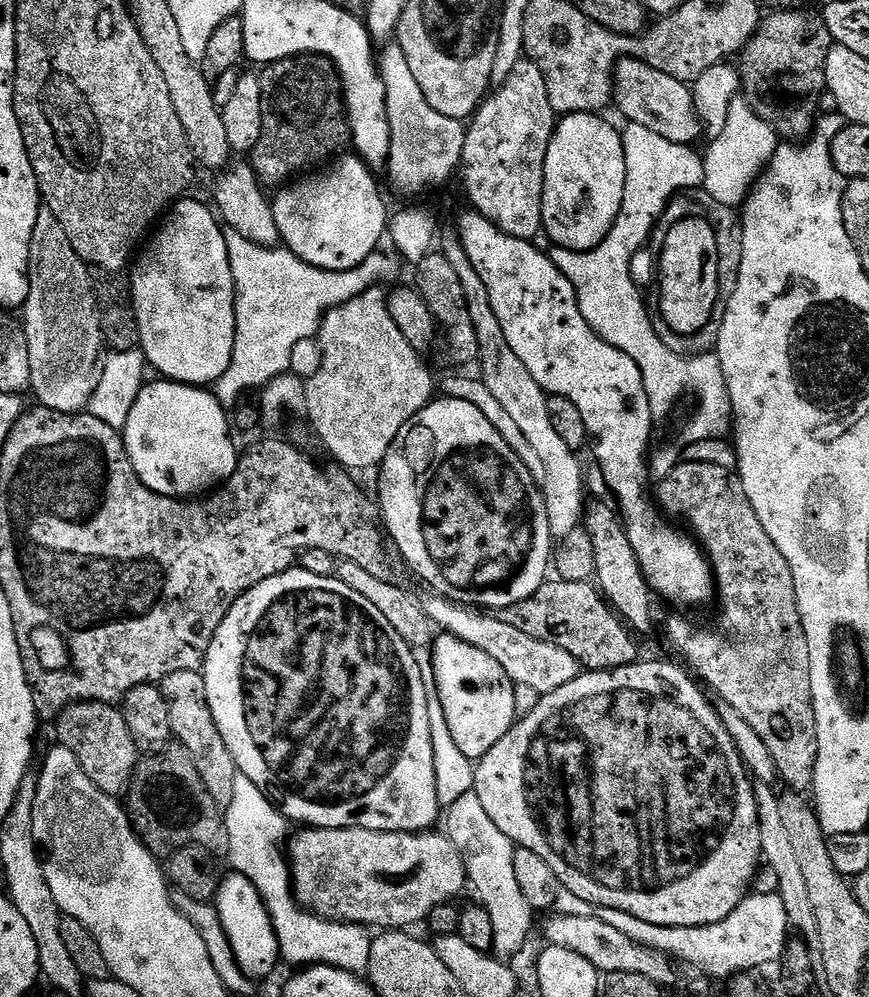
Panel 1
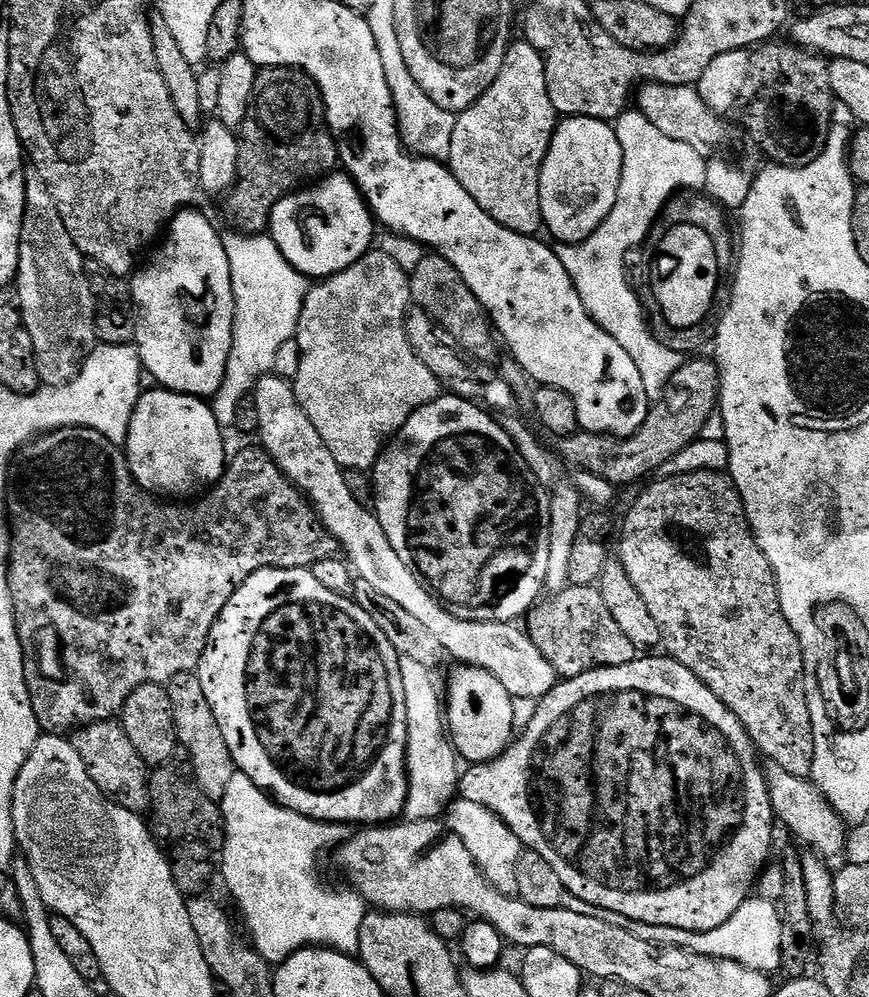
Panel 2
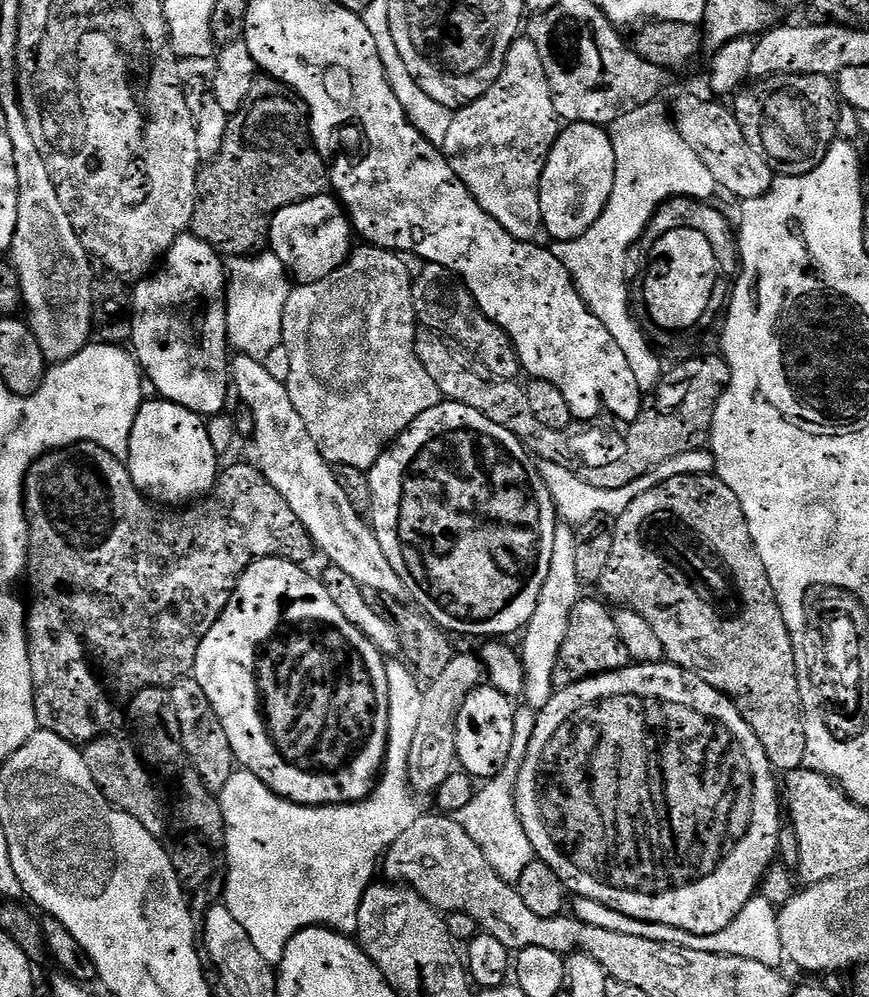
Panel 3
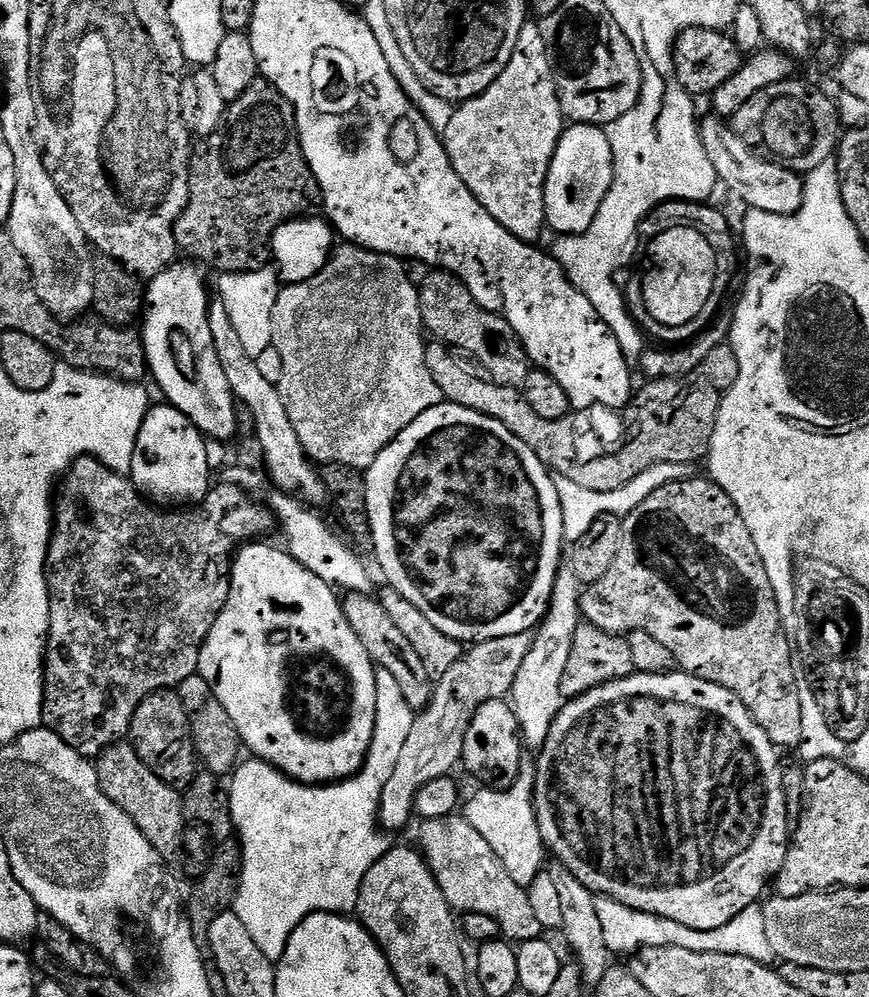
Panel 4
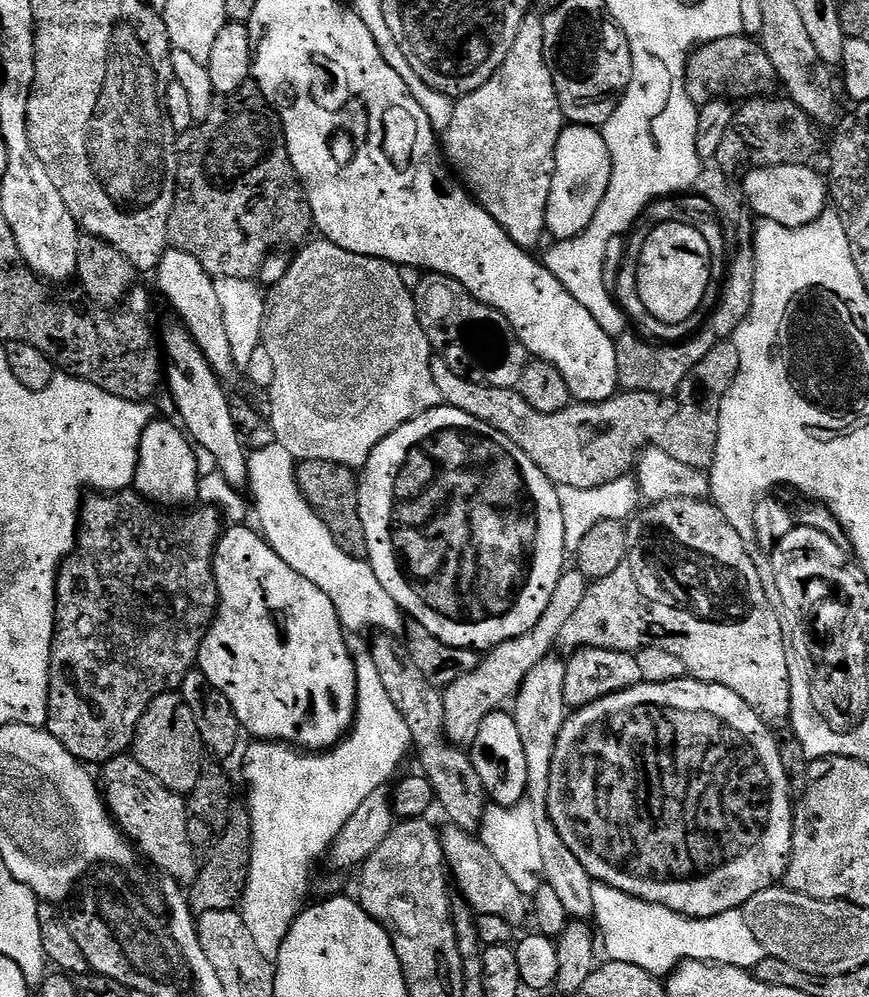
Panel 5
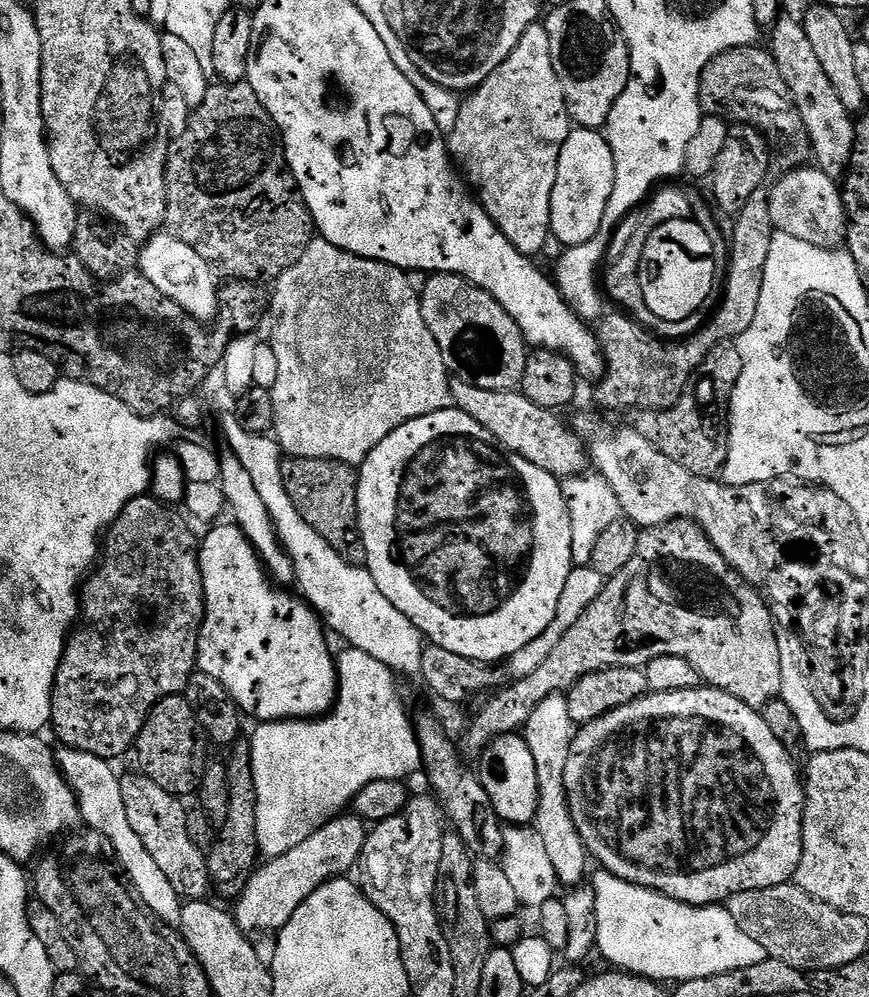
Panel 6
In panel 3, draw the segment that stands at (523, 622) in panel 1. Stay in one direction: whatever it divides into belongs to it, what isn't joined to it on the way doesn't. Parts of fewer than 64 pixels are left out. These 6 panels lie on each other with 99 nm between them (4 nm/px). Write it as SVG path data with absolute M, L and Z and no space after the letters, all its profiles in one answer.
M581 598L570 614L566 642L562 642L562 650L554 666L552 683L557 689L576 684L580 680L588 680L592 676L600 676L604 672L617 672L620 668L629 667L630 659L626 646L619 637L613 609L603 599L595 599Z

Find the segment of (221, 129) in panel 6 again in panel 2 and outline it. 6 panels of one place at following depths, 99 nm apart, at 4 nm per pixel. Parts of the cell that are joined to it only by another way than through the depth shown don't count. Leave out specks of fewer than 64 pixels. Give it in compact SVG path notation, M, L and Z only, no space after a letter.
M262 68L256 73L254 107L238 129L240 157L236 187L227 193L228 220L233 229L245 234L260 234L269 227L272 207L284 196L289 196L317 180L323 180L337 167L336 139L329 132L324 119L324 99L318 86L298 68Z

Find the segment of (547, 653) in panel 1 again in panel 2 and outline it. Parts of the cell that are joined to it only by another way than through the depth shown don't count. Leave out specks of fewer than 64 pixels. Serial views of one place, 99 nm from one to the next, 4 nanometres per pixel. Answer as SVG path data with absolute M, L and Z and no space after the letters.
M269 374L261 376L259 382L256 383L255 396L254 407L260 423L258 437L260 436L261 441L259 440L259 443L277 466L288 475L288 479L314 505L316 515L324 524L324 529L340 544L352 572L363 583L374 586L374 590L378 590L378 594L386 594L386 598L390 598L390 602L398 602L398 606L402 606L402 610L408 611L412 617L421 620L421 623L424 623L425 627L428 627L429 631L436 635L445 655L458 660L457 663L486 669L488 673L494 674L498 678L498 682L506 687L512 697L534 698L539 701L540 698L548 694L558 683L558 677L550 662L547 662L542 652L529 639L527 631L513 623L470 622L468 619L458 618L428 591L420 577L410 570L410 566L406 566L406 562L402 562L402 558L398 558L394 546L390 546L390 538L386 538L386 530L382 530L375 511L360 504L354 498L354 494L350 494L350 486L346 486L346 478L344 477L345 469L341 468L339 462L334 458L334 454L330 454L330 450L326 450L326 442L322 442L322 438L318 438L318 430L314 430L314 422L310 422L310 418L306 418L306 414L298 402L295 387L289 381L283 380L282 377Z

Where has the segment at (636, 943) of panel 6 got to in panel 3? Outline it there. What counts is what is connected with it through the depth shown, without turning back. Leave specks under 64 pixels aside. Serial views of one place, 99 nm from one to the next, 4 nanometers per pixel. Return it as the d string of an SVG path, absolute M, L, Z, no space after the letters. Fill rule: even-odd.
M575 897L571 901L570 910L578 920L587 923L590 918L590 923L594 926L598 926L602 930L614 930L618 934L650 938L654 942L677 944L690 950L702 950L703 952L746 958L754 962L762 962L762 966L770 966L775 969L779 969L781 967L780 963L785 963L786 960L782 950L782 938L778 934L777 905L766 902L762 898L753 898L750 902L746 902L746 906L742 906L738 918L734 918L734 922L730 922L730 926L726 926L726 930L718 930L718 934L710 934L709 936L690 934L681 928L671 928L661 924L642 922L629 916L620 916L618 910L604 908L602 902L594 902L593 899ZM588 908L592 910L592 916L588 916Z

